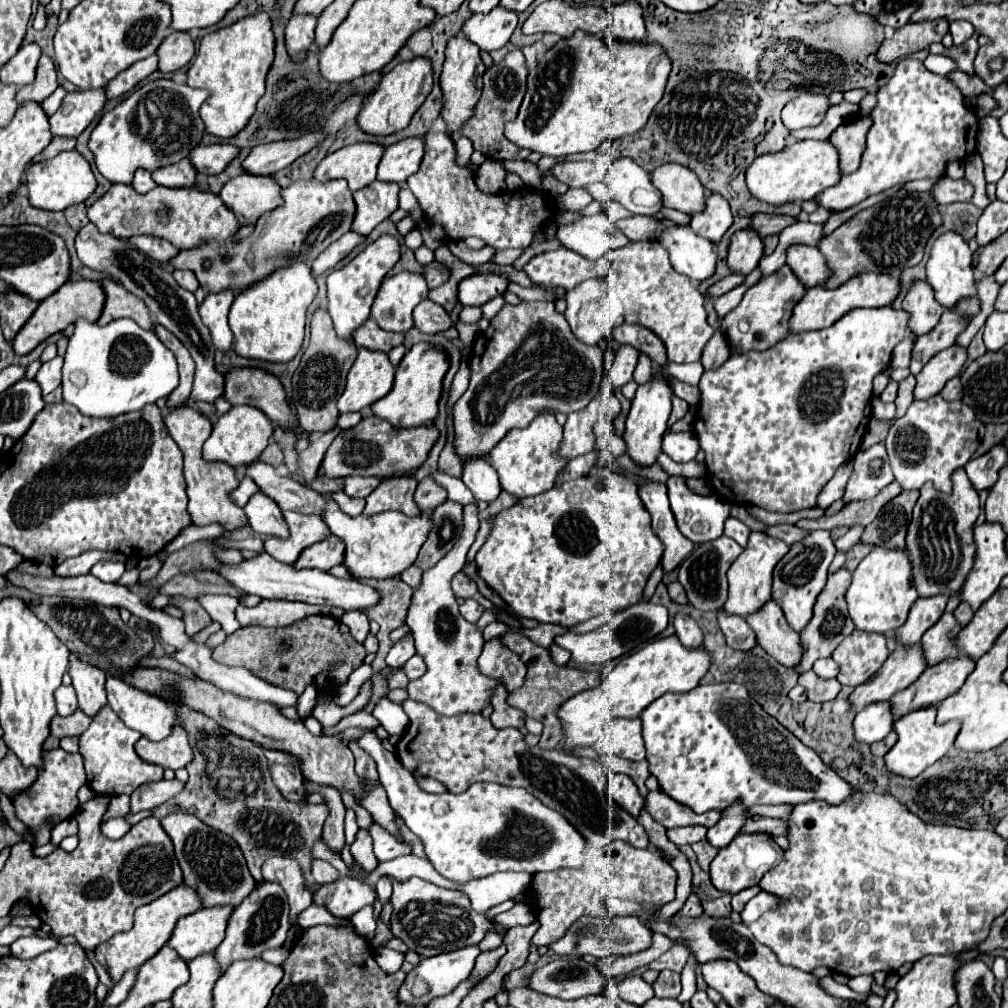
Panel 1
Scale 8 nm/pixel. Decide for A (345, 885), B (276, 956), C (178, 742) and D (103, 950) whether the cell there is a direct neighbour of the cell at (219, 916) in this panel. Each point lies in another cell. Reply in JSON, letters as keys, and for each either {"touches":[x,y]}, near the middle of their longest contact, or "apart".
{"A":"apart","B":"apart","C":"apart","D":{"touches":[178,920]}}

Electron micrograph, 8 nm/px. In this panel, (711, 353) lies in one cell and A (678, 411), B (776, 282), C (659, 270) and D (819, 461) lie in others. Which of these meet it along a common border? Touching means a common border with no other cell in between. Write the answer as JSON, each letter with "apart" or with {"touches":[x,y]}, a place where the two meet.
{"A":"apart","B":{"touches":[725,339]},"C":{"touches":[706,343]},"D":{"touches":[721,365]}}

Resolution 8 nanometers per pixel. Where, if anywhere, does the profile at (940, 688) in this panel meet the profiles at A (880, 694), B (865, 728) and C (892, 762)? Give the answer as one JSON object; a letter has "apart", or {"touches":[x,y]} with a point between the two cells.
{"A":{"touches":[910,684]},"B":{"touches":[891,711]},"C":{"touches":[914,711]}}

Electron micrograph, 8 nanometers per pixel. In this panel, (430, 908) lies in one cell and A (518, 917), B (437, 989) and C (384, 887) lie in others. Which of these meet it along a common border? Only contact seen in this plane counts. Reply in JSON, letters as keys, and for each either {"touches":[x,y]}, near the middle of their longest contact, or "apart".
{"A":{"touches":[497,924]},"B":{"touches":[449,951]},"C":{"touches":[391,886]}}

